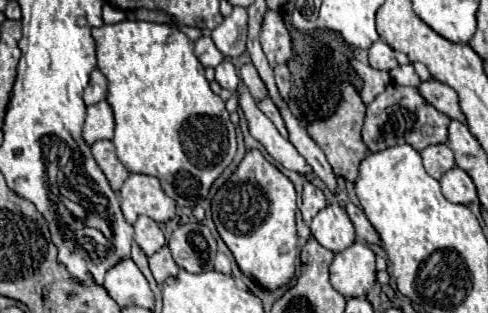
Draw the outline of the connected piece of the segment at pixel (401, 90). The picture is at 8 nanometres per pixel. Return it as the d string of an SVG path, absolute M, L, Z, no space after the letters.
M389 84L367 106L367 116L363 122L361 138L371 152L381 152L381 150L397 146L397 144L411 144L417 152L421 152L423 148L427 148L431 144L443 144L445 142L447 124L449 124L449 116L445 116L437 108L433 108L419 94L417 88Z

